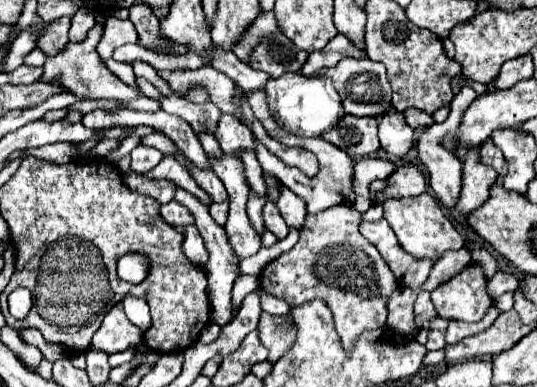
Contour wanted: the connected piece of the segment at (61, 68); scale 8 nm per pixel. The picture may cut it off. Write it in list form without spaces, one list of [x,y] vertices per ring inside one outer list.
[[[95,24],[95,28],[89,30],[85,42],[67,42],[67,50],[63,50],[63,54],[57,54],[55,58],[45,60],[40,81],[49,83],[54,79],[61,80],[61,84],[65,84],[67,90],[71,90],[73,94],[77,94],[81,98],[115,98],[129,110],[143,110],[143,112],[161,110],[159,102],[155,102],[147,96],[141,96],[137,90],[129,88],[113,72],[109,72],[109,68],[105,66],[105,62],[101,60],[101,56],[95,50],[97,42],[101,40],[101,34],[103,34],[103,26]]]

